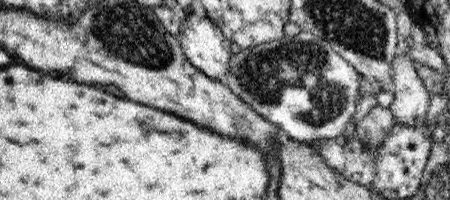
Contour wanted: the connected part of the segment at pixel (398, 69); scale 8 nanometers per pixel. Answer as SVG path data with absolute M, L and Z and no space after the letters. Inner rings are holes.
M397 55L393 59L392 70L395 89L389 108L394 122L408 127L423 127L432 94L415 71L414 60L409 55Z

